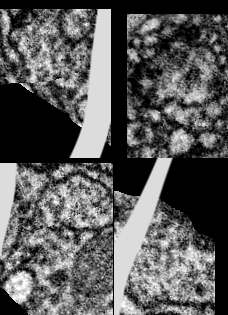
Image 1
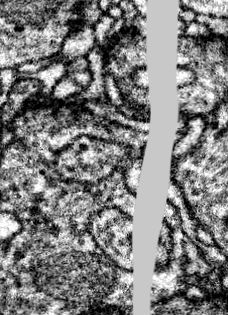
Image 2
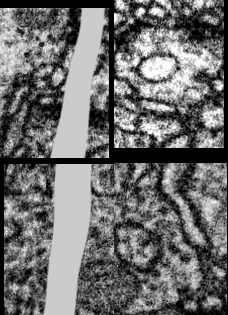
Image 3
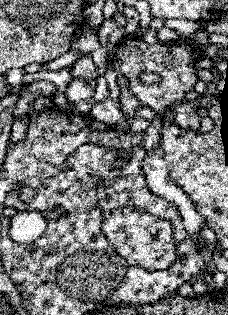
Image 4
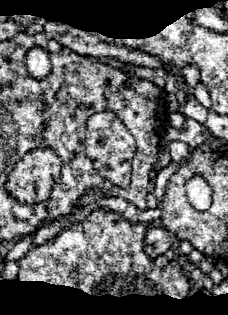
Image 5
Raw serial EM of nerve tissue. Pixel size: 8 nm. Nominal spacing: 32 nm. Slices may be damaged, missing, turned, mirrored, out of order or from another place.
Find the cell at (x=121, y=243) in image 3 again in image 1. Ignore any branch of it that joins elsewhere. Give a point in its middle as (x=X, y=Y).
(x=64, y=206)

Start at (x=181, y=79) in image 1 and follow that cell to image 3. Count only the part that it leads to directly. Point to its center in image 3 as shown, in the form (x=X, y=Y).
(x=201, y=52)

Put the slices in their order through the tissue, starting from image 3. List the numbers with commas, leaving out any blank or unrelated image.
3, 5, 2, 4, 1

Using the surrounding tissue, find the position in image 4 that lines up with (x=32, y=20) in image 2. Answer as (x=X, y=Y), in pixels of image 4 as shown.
(x=39, y=21)

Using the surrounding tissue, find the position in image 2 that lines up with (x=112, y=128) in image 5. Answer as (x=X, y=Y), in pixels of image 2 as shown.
(x=70, y=156)

